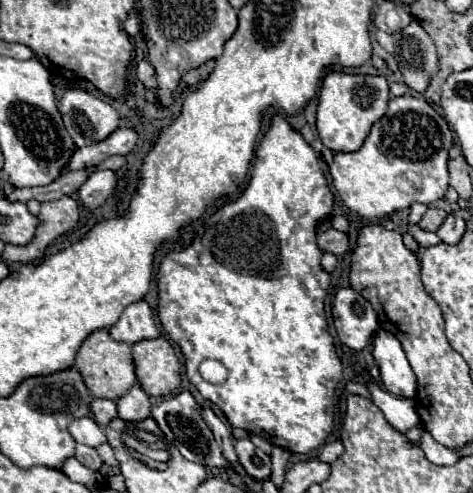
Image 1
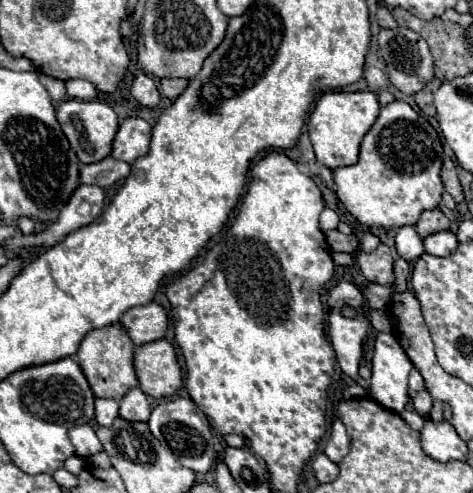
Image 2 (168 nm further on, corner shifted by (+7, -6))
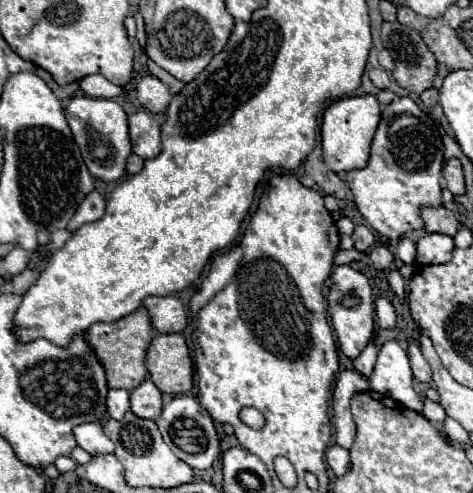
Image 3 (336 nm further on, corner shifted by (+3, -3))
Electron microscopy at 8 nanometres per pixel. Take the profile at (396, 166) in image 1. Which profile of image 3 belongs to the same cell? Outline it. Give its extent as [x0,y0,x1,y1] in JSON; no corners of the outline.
[346,97,442,241]

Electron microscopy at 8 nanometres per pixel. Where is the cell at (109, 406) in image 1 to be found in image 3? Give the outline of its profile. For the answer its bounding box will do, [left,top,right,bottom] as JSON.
[106,389,130,419]

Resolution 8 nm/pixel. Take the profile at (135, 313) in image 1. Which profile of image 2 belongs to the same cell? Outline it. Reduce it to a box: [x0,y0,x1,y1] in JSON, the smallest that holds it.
[120,302,168,346]

